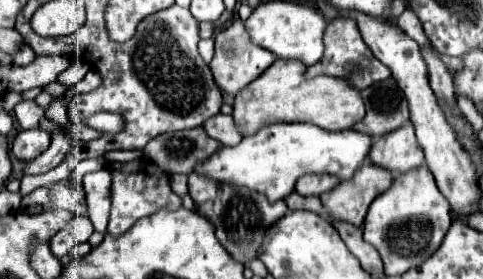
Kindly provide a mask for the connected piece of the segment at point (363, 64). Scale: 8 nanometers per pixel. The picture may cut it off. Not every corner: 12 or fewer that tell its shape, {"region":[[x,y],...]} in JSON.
{"region":[[352,17],[326,27],[310,77],[348,77],[356,89],[390,77]]}

